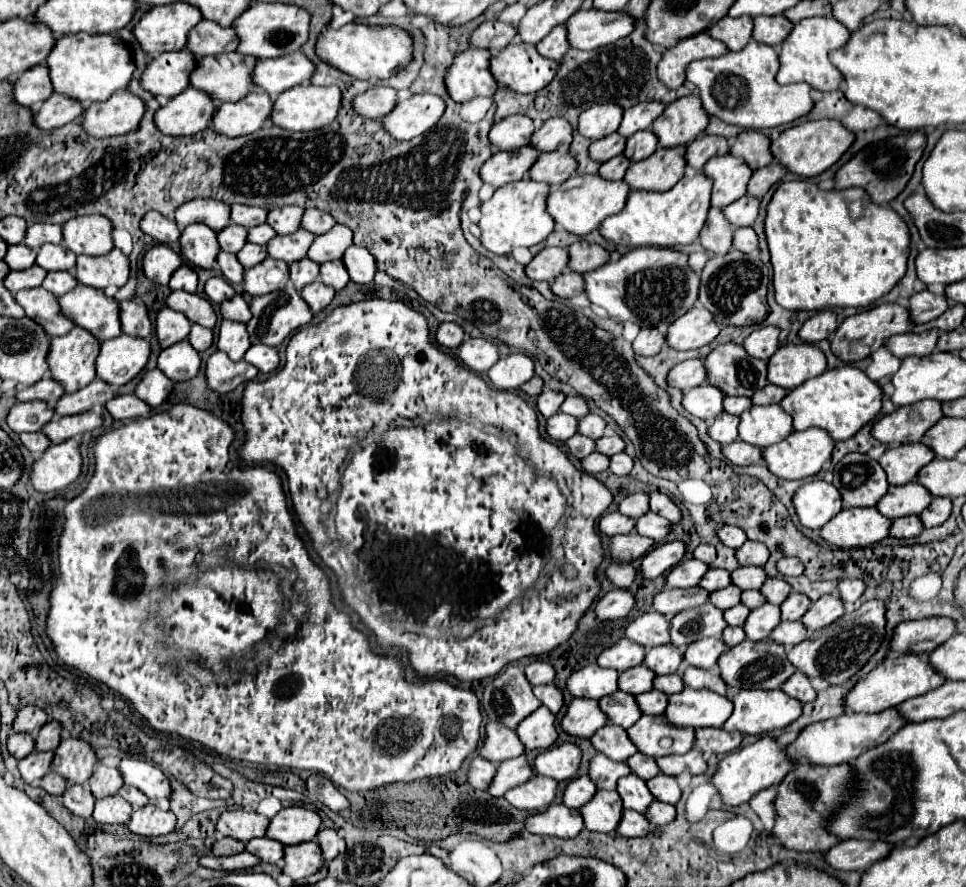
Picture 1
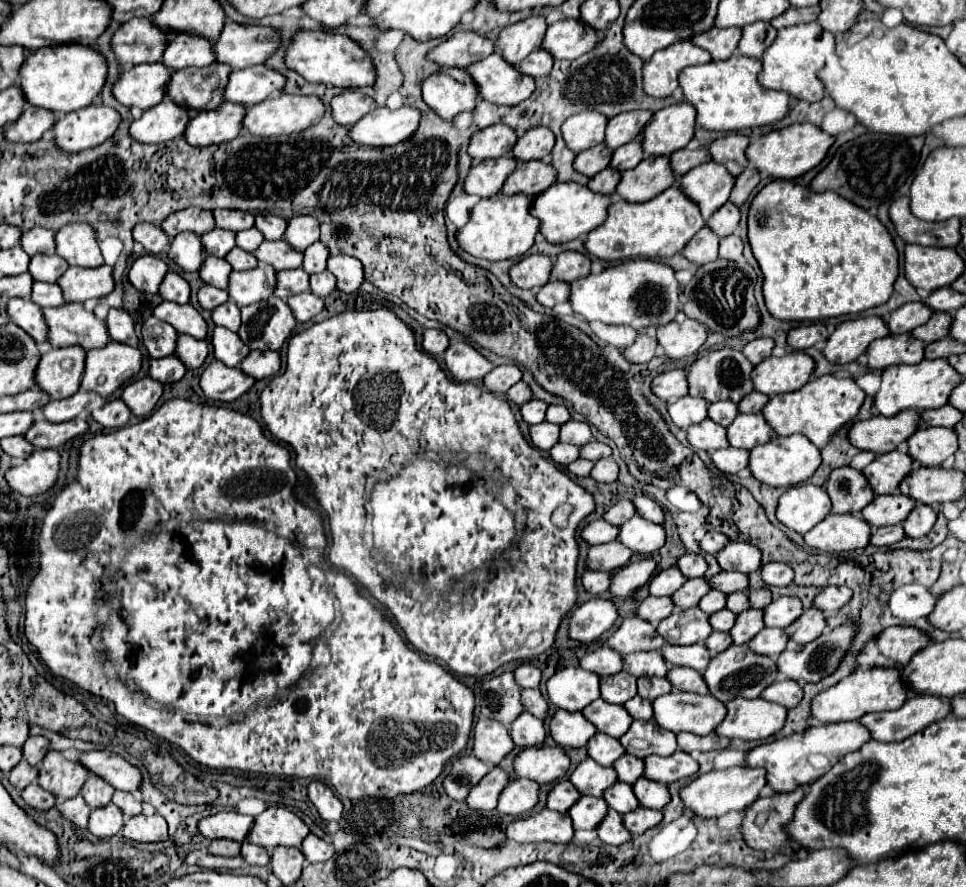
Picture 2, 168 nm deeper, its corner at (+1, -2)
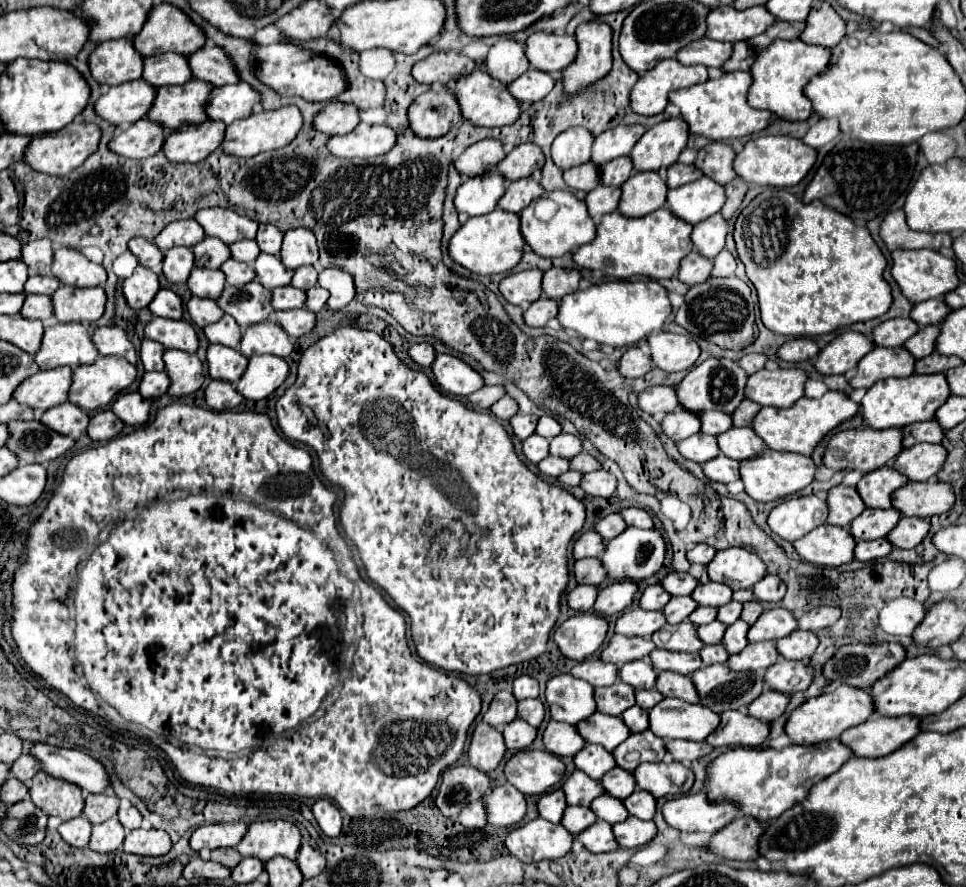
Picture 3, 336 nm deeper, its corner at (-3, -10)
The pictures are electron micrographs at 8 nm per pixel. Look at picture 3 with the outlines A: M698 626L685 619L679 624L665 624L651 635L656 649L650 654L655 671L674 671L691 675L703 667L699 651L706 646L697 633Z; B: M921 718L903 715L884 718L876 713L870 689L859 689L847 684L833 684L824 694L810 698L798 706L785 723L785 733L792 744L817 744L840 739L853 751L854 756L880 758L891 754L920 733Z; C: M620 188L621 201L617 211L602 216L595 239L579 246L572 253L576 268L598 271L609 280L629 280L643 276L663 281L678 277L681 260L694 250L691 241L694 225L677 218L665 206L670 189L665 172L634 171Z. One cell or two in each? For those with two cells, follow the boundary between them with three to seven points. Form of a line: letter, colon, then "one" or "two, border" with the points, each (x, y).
A: two, border (656, 649), (677, 651), (698, 653)
B: two, border (876, 714), (870, 715), (861, 723), (848, 727), (839, 736), (840, 738)
C: two, border (664, 206), (638, 217), (626, 216), (617, 211)

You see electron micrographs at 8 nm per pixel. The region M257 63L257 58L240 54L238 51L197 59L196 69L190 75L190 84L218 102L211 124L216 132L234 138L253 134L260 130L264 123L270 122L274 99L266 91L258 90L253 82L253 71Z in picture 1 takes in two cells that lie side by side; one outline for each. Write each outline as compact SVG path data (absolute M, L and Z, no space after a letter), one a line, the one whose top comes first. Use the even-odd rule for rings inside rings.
M238 51L203 56L197 59L196 69L190 75L190 84L211 95L218 103L237 102L238 99L258 90L252 78L257 63L257 58L240 54Z
M263 90L249 93L248 96L238 99L237 102L218 103L211 127L214 127L216 132L221 132L221 134L225 134L231 138L253 134L260 130L264 123L270 122L273 106L274 99Z

